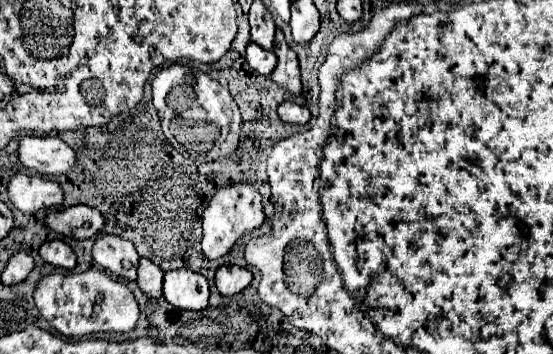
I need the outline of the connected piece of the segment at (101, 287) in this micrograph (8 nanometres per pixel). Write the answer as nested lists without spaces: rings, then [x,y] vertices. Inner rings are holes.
[[[101,270],[79,274],[47,274],[35,286],[35,306],[55,330],[67,338],[83,338],[95,334],[127,334],[139,320],[139,304],[133,292]]]

